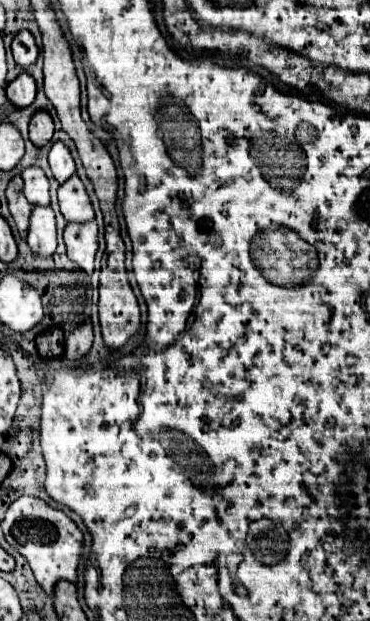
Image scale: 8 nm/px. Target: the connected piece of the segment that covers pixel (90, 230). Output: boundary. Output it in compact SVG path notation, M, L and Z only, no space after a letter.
M96 221L90 223L68 223L64 229L64 243L68 249L68 259L76 263L88 275L94 273L94 255L98 251L98 227Z

